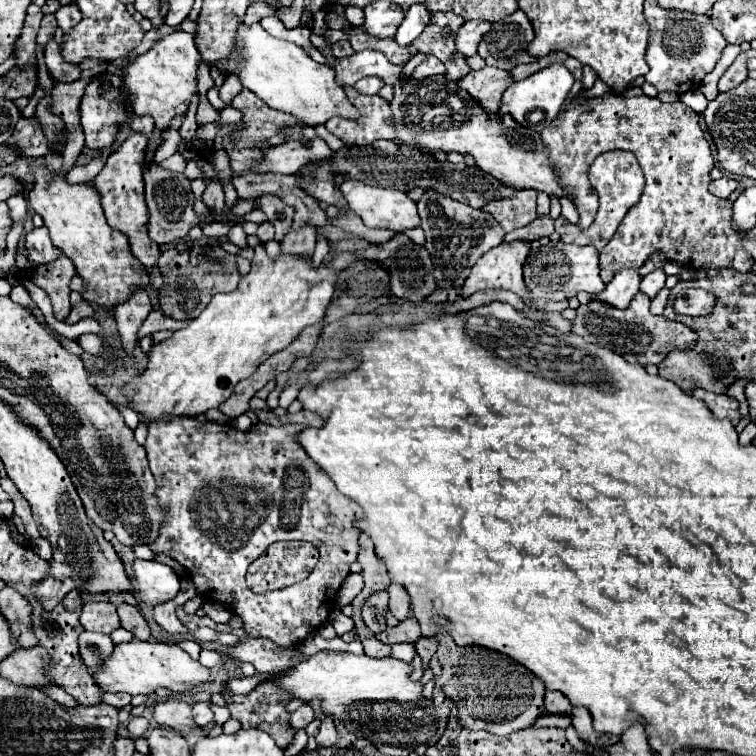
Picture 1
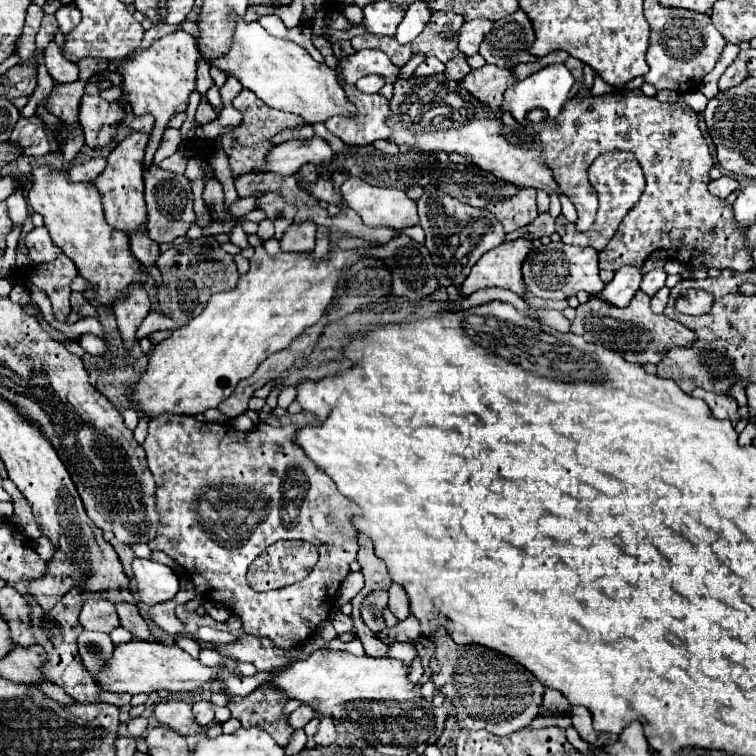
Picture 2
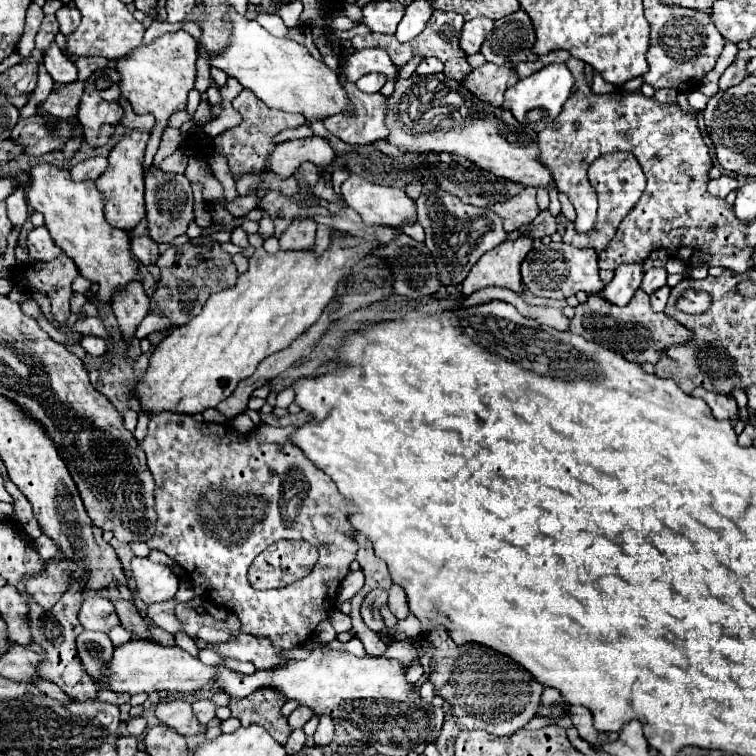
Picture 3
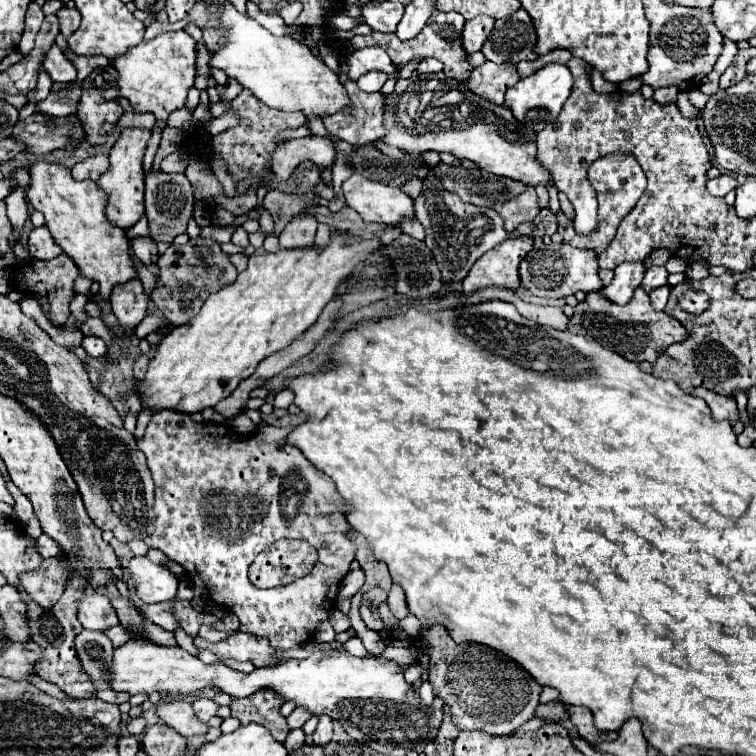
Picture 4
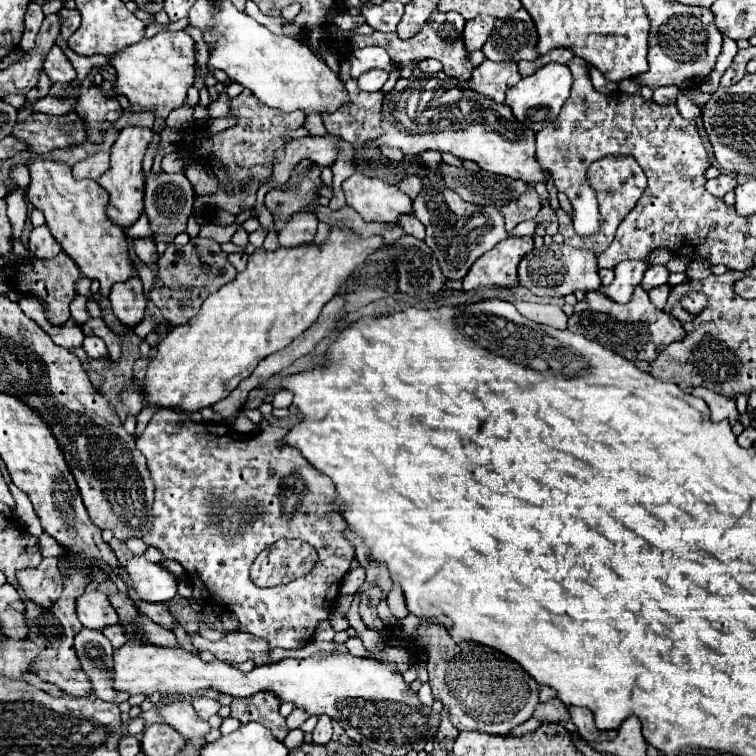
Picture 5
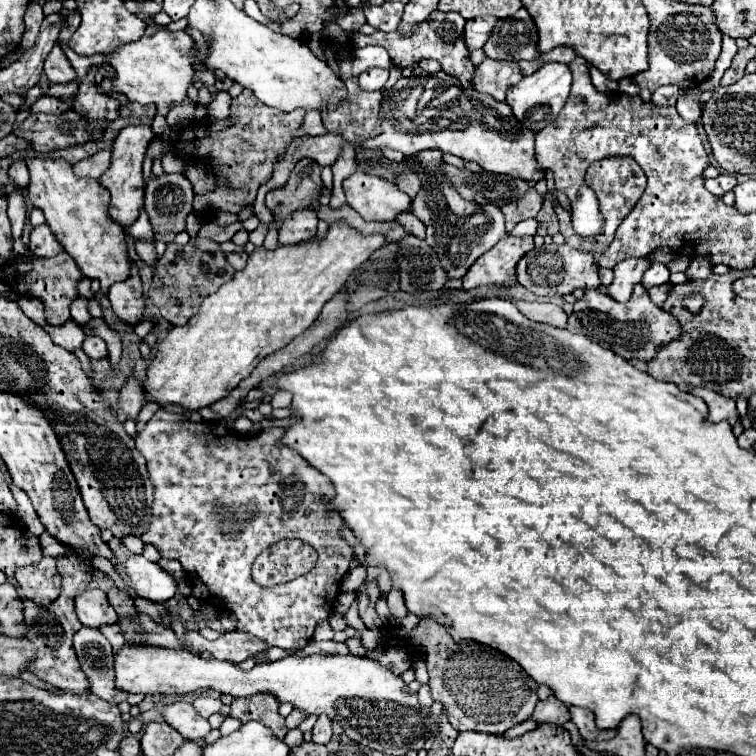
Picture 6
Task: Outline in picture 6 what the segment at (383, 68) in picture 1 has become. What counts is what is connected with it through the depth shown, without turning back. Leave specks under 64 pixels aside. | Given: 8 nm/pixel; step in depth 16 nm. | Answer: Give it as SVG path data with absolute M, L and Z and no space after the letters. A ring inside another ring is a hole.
M366 46L366 48L358 48L352 52L352 76L360 76L364 70L368 68L392 68L390 56L384 48L380 46Z

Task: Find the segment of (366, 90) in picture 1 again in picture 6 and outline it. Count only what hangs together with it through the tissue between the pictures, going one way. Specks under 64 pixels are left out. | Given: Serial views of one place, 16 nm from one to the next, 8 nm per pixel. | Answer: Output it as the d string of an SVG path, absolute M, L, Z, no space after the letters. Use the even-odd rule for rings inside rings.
M370 68L368 72L362 72L358 78L358 84L362 90L382 90L388 80L388 72L380 68Z

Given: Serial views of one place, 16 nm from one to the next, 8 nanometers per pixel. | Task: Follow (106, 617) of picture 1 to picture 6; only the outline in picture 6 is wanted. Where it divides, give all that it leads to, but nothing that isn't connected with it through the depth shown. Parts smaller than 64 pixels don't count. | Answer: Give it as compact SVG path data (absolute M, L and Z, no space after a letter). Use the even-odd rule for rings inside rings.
M98 588L86 590L76 598L76 614L88 628L102 628L106 624L116 624L118 620L118 614L110 606L106 594Z

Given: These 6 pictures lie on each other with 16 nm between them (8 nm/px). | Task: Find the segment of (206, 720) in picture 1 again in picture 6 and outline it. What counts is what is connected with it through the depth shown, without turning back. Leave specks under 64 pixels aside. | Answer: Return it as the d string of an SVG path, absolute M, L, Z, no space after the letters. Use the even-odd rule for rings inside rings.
M198 696L192 704L194 704L196 712L200 712L202 718L210 718L214 712L218 712L222 708L222 702L212 696Z

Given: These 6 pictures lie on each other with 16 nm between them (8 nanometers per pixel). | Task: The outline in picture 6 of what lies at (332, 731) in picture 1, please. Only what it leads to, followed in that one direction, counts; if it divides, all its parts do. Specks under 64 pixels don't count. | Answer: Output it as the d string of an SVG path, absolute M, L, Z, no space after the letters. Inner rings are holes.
M320 716L314 730L312 730L312 740L316 744L328 744L332 738L332 724L328 716Z

